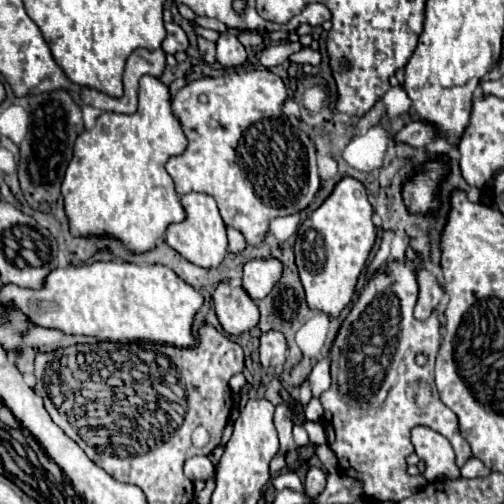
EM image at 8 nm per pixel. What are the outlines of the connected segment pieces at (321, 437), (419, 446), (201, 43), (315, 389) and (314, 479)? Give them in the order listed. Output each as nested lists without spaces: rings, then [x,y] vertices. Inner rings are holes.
[[[306,422],[304,428],[306,428],[312,444],[324,444],[326,442],[326,434],[324,434],[322,424],[318,424],[318,422]]]
[[[414,426],[410,436],[416,454],[426,462],[426,480],[460,476],[460,470],[454,464],[454,450],[442,434],[428,426]]]
[[[198,36],[198,50],[200,50],[200,56],[202,56],[208,64],[214,64],[214,62],[216,62],[216,44],[214,44],[214,42],[208,42],[208,40],[204,40],[202,36]]]
[[[324,356],[314,368],[312,368],[312,374],[310,374],[310,388],[312,388],[312,394],[314,396],[320,396],[324,390],[328,390],[332,384],[332,378],[330,378],[330,356]]]
[[[308,466],[306,470],[306,482],[304,482],[304,492],[314,498],[326,488],[326,472],[320,466]]]

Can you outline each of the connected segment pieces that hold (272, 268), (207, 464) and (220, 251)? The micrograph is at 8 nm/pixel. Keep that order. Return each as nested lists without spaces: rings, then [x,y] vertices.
[[[274,258],[250,260],[244,264],[242,288],[248,292],[252,300],[260,300],[274,288],[274,284],[280,278],[280,272],[282,272],[282,264]]]
[[[194,456],[194,458],[190,458],[184,464],[184,474],[190,480],[196,480],[196,478],[208,480],[208,476],[212,474],[212,470],[214,470],[214,466],[212,466],[212,462],[206,456]]]
[[[198,192],[184,194],[180,200],[182,200],[182,206],[184,206],[186,218],[182,222],[170,224],[166,228],[166,242],[178,254],[182,254],[186,260],[190,260],[196,266],[202,266],[202,268],[220,266],[220,262],[226,256],[228,242],[226,242],[226,226],[224,226],[222,218],[220,218],[216,200],[212,196],[208,196],[208,194],[198,194]]]

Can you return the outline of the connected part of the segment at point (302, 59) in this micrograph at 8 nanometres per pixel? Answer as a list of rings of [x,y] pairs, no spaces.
[[[304,48],[304,50],[300,50],[298,54],[292,54],[290,60],[292,60],[292,62],[298,62],[298,64],[318,66],[320,60],[322,60],[322,56],[320,56],[320,52],[314,52],[314,50],[310,50],[310,48]]]

